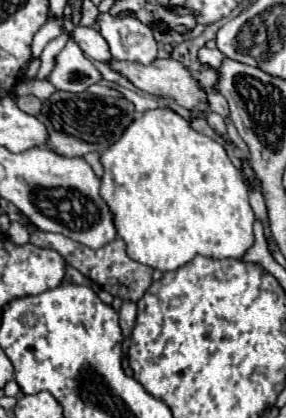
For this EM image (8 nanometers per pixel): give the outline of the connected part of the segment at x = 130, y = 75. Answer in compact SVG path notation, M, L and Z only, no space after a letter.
M111 58L111 62L107 62L109 68L117 74L121 74L123 78L127 78L135 88L139 88L141 92L147 94L155 94L155 96L163 96L163 98L173 98L177 104L181 104L183 108L191 108L191 110L203 110L207 112L207 100L205 100L205 92L199 88L197 80L193 78L193 74L179 64L173 58L167 60L155 60L149 66L143 66L139 62L123 62L123 60L115 60Z

